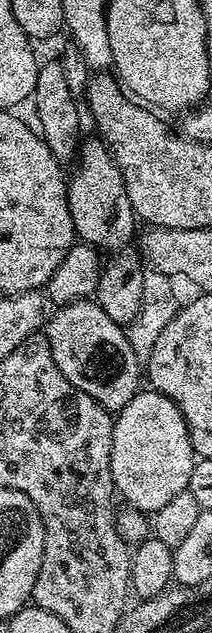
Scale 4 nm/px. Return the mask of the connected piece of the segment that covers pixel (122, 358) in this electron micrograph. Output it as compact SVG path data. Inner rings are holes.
M95 300L69 302L57 310L60 311L46 322L54 364L81 394L90 396L110 412L119 412L142 389L142 358L124 335L125 327L114 324Z

